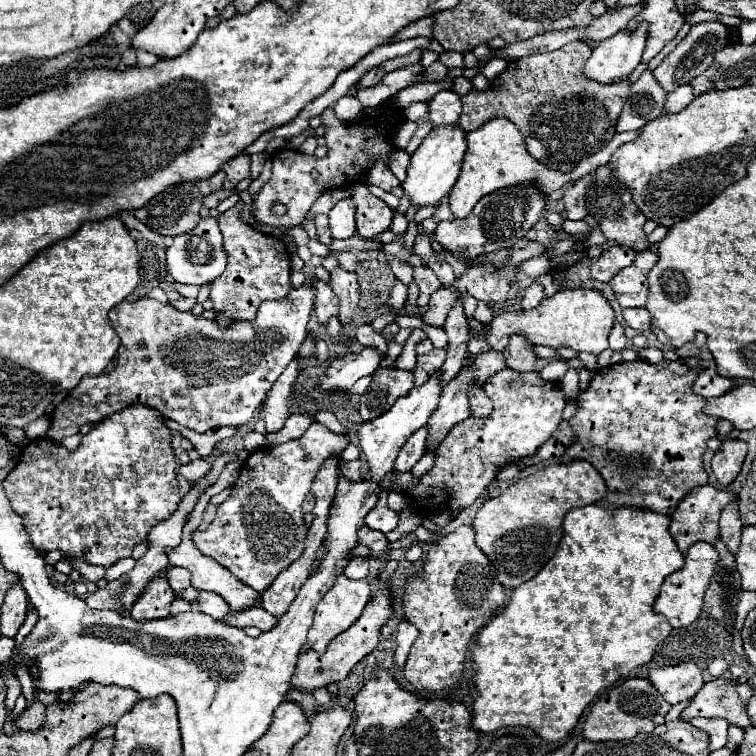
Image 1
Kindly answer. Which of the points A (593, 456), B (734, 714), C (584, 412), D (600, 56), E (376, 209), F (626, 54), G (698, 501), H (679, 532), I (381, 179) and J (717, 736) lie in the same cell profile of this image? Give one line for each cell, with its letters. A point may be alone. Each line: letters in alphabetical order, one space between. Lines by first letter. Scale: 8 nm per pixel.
A C
B
D F
E
G H
I
J

